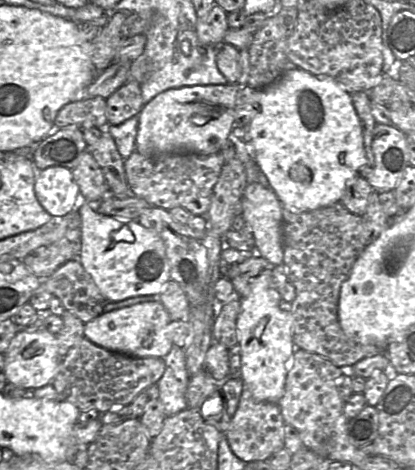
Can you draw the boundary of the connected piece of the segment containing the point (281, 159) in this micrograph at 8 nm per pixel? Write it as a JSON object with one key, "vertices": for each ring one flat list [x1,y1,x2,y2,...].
{"vertices":[[290,67,273,84,259,91,258,112,249,123,254,160,267,178,283,208,304,212,340,202,349,180,359,175,366,164,360,120,351,94,329,76,315,76,301,68]]}

